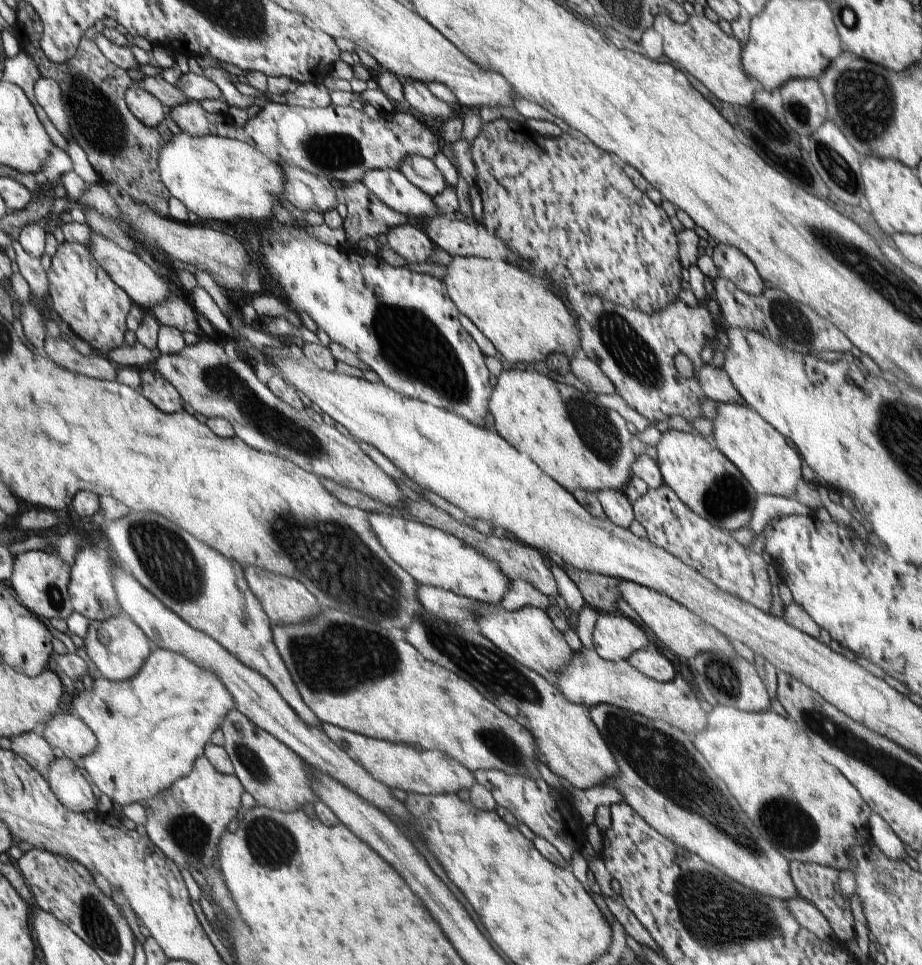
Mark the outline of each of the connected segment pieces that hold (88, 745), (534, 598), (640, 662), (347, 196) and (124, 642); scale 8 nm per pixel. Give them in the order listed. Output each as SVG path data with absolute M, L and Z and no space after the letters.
M55 712L35 732L41 734L43 742L51 750L63 752L73 762L79 762L83 754L91 754L91 750L95 750L95 736L87 728L87 724L83 724L83 720L71 714Z
M511 578L507 580L507 588L499 600L499 606L507 612L515 612L523 606L535 606L541 610L547 610L551 604L549 598L545 598L539 590L535 590L529 582L521 578Z
M635 650L629 654L627 660L637 672L641 672L643 676L647 676L653 682L671 682L677 672L675 666L665 660L659 652L649 652L649 650Z
M361 182L343 184L337 190L341 190L343 202L347 206L343 230L349 248L355 248L363 236L385 236L389 226L407 224L407 218L383 206Z
M113 616L101 622L95 620L87 622L87 630L81 640L81 650L95 664L101 678L115 682L115 680L131 678L135 670L143 666L143 660L151 654L153 648L149 646L147 636L143 636L143 632L127 616Z

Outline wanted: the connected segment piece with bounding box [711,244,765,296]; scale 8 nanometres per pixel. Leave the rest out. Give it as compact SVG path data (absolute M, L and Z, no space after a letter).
M713 244L711 262L717 270L717 278L729 280L743 294L759 296L765 292L765 286L757 274L757 268L735 246Z

